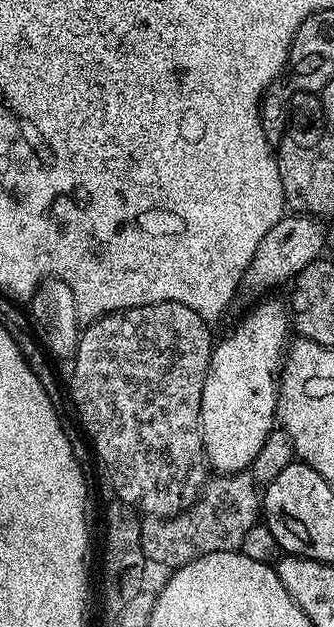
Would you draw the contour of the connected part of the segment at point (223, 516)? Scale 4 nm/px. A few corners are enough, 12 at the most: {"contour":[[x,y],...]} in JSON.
{"contour":[[250,473],[171,518],[141,523],[148,563],[166,570],[238,551],[261,516]]}

